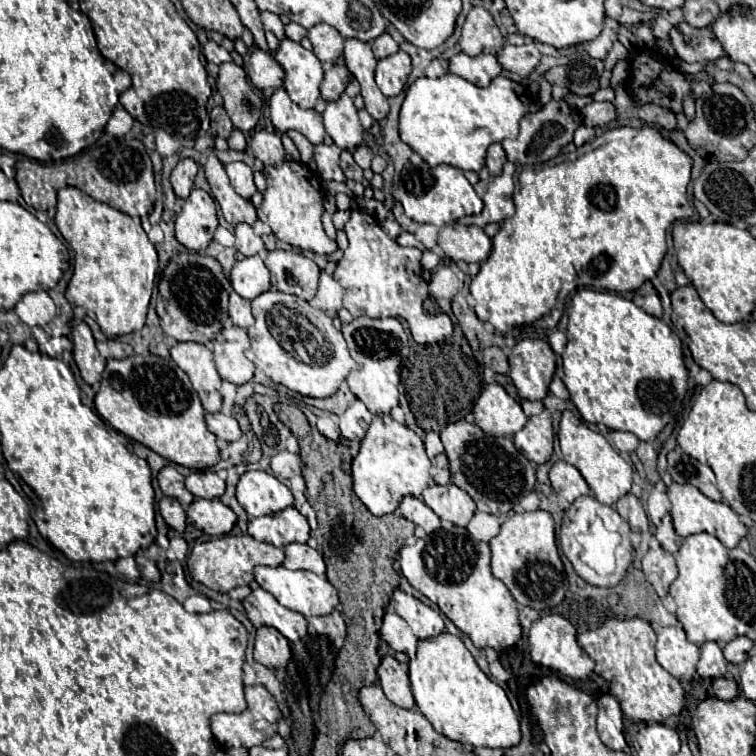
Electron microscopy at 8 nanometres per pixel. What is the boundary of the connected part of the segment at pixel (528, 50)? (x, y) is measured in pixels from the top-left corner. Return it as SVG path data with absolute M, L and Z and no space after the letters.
M535 42L523 46L505 44L497 56L499 66L507 72L515 72L519 76L529 76L541 62L541 52L537 50Z

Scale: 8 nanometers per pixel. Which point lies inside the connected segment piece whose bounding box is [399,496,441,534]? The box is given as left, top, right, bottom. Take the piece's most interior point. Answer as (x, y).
(415, 510)

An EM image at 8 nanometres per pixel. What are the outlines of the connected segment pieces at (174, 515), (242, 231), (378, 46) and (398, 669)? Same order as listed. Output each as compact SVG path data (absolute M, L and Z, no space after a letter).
M165 496L159 502L159 512L161 512L161 516L163 516L163 520L167 522L169 528L173 528L175 532L183 532L185 530L185 520L187 520L185 518L185 510L181 508L181 504L177 500Z
M249 224L235 226L235 238L237 238L235 248L243 256L255 256L255 254L259 254L263 250L263 240L253 232L253 228Z
M385 32L385 34L381 34L379 38L375 38L375 40L371 40L369 42L371 44L371 48L373 48L373 54L375 54L375 58L385 58L385 56L391 56L391 54L395 54L395 52L399 52L399 44Z
M385 656L381 660L377 674L379 674L381 688L383 688L385 696L393 704L397 704L399 708L413 708L415 706L415 698L411 692L407 670L393 656Z

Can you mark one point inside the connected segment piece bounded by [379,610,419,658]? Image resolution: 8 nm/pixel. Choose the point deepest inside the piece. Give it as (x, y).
(394, 631)

